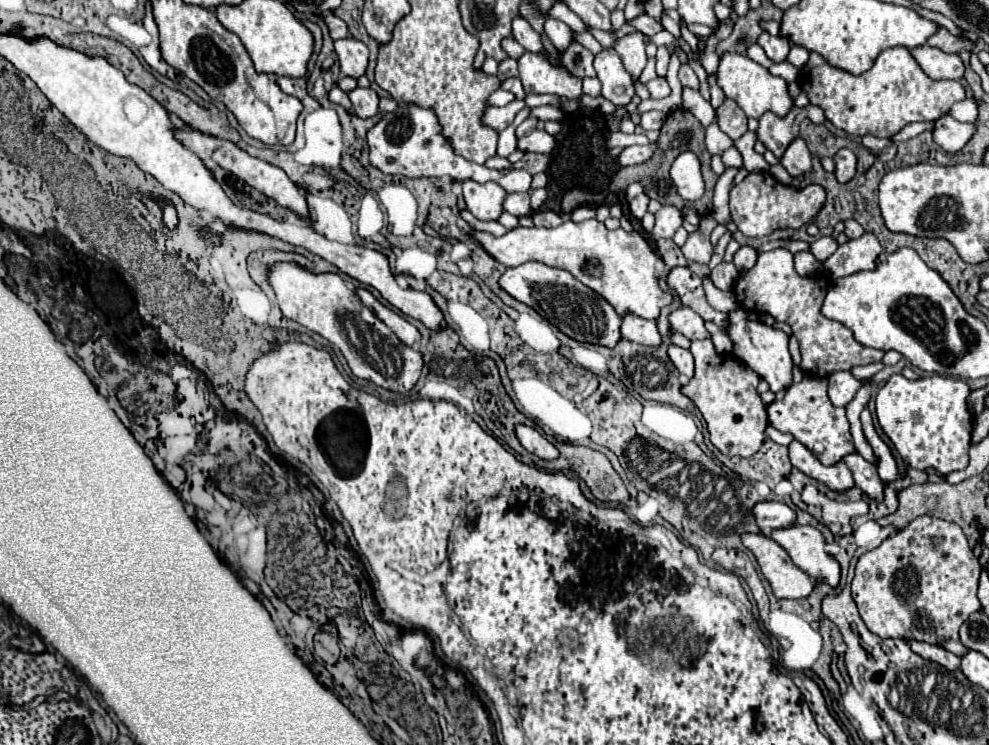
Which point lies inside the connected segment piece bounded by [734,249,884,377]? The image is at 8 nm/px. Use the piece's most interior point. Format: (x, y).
(772, 285)

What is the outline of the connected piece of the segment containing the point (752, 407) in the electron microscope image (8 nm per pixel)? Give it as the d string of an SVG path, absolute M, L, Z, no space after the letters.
M710 339L692 341L690 353L694 355L694 375L682 385L682 393L700 409L710 443L726 457L750 457L766 439L766 411L756 391L760 377L746 363L738 361L732 353L718 353Z

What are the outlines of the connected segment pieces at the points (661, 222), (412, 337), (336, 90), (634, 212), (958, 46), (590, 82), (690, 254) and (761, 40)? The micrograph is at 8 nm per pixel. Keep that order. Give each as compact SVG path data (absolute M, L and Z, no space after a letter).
M664 205L656 213L654 235L656 237L672 237L680 225L682 225L682 213L672 205Z
M358 289L356 291L358 293L358 297L362 299L362 303L380 319L380 321L384 321L394 333L396 333L396 337L402 341L402 343L406 343L406 345L416 345L418 341L420 341L420 331L412 325L412 323L408 323L404 317L400 317L398 313L394 313L392 309L388 309L388 307L384 307L370 291L366 291L366 289Z
M334 85L332 89L330 89L330 101L332 103L338 103L338 105L342 105L346 111L352 111L352 105L350 105L350 99L348 99L348 95L338 87L338 85Z
M640 193L640 195L638 195L638 197L634 197L634 199L630 199L630 201L628 201L630 215L632 215L634 219L642 219L642 217L644 217L644 213L646 213L648 201L650 201L650 199L648 199L644 193Z
M938 27L938 31L926 43L930 47L942 49L944 53L960 53L960 51L970 51L972 49L972 43L966 37L964 39L958 39L954 35L950 35L944 27Z
M586 77L584 79L584 93L590 97L600 97L601 83L597 77Z
M712 215L702 217L700 225L696 231L692 231L682 247L682 253L688 261L696 261L696 263L708 263L712 257L712 243L710 243L710 233L714 231L718 223L714 221Z
M762 33L758 37L758 45L766 51L766 55L772 61L784 61L786 59L786 53L790 51L788 41L784 37L772 37L770 33Z

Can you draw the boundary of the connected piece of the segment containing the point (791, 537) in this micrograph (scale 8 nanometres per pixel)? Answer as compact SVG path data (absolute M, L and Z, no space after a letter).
M790 525L774 529L770 537L786 549L790 559L814 579L822 579L836 587L840 581L838 561L824 551L824 537L818 529L808 525Z

